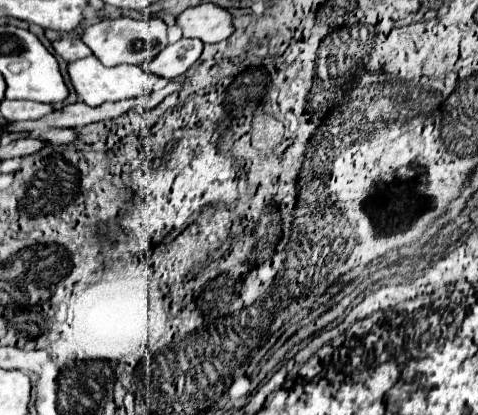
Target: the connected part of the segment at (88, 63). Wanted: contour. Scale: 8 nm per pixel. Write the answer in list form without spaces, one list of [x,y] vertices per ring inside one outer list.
[[[85,57],[85,59],[77,59],[77,61],[69,63],[67,75],[69,75],[69,83],[75,89],[75,93],[79,95],[79,99],[83,103],[87,103],[89,107],[99,107],[107,101],[115,103],[115,101],[121,101],[121,99],[133,99],[133,97],[139,97],[139,95],[149,95],[155,89],[155,85],[161,85],[161,87],[165,85],[165,81],[161,77],[147,75],[137,65],[105,67],[95,57]]]

